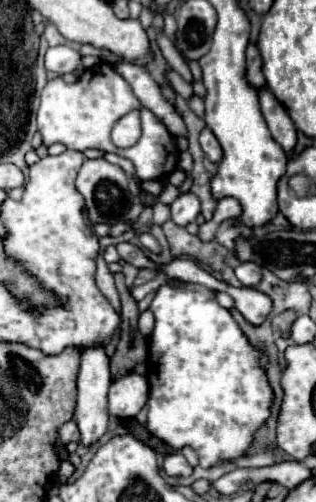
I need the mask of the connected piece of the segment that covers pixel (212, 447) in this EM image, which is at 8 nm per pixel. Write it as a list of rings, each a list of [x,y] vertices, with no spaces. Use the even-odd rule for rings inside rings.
[[[186,282],[180,288],[166,284],[156,290],[150,304],[156,322],[148,338],[150,362],[154,366],[146,366],[146,378],[150,384],[146,428],[174,450],[192,446],[198,452],[202,468],[244,456],[252,442],[252,434],[270,416],[272,402],[272,390],[266,384],[266,372],[262,370],[264,356],[248,344],[232,314],[222,308],[214,296],[216,292],[200,284]]]

